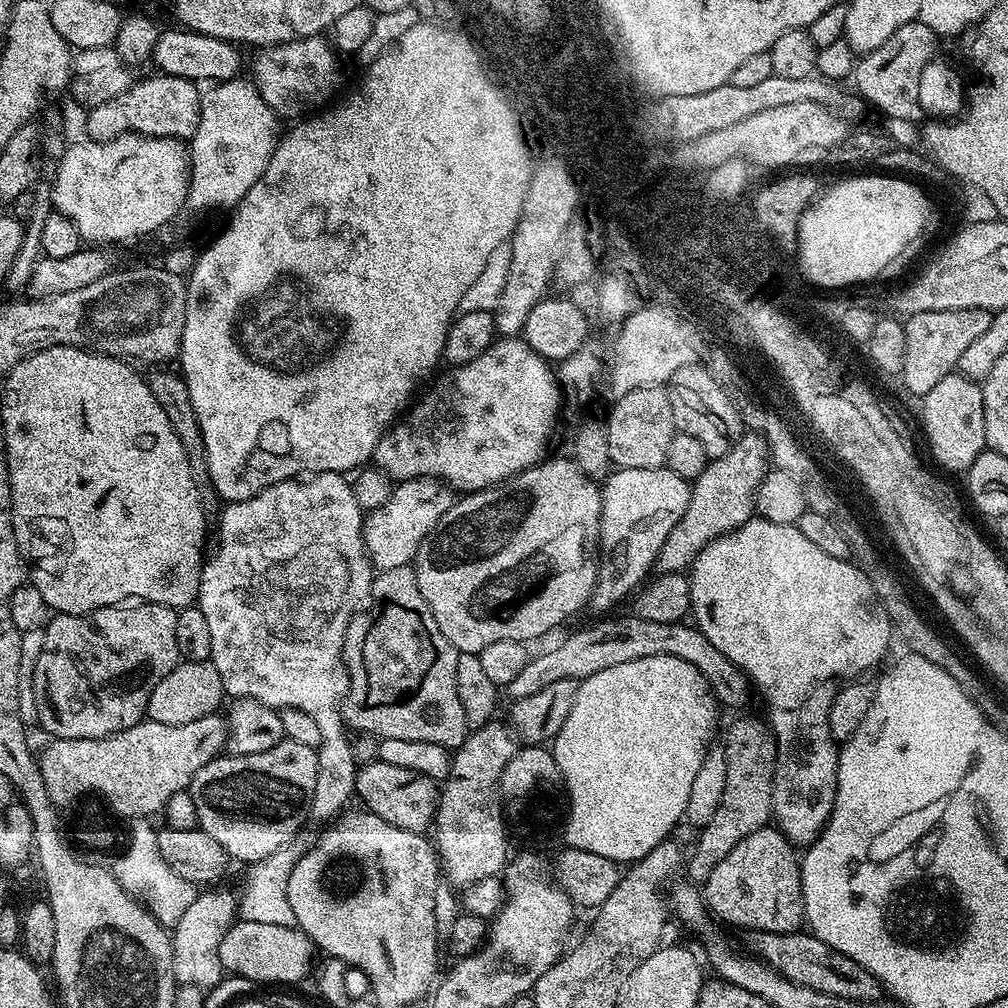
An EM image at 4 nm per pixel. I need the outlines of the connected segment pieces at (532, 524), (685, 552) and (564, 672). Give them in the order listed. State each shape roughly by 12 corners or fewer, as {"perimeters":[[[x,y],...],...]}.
{"perimeters":[[[545,458],[418,546],[457,653],[591,601],[600,494]],[[745,431],[709,459],[670,530],[660,572],[684,572],[756,512],[770,471],[765,438]],[[597,619],[533,655],[512,700],[634,658],[677,656],[721,705],[747,702],[748,675],[688,622]]]}

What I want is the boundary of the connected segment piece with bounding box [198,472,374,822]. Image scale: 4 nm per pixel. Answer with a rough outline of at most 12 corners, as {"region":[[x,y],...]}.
{"region":[[339,472],[229,503],[198,606],[225,693],[314,718],[308,811],[356,796],[348,621],[365,517]]}

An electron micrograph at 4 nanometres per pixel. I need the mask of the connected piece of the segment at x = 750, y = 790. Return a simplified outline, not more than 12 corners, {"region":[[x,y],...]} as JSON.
{"region":[[736,720],[722,747],[726,790],[687,879],[710,870],[773,819],[776,737]]}

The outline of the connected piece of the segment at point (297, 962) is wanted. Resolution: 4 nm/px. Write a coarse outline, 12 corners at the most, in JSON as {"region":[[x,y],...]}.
{"region":[[233,922],[218,954],[225,973],[296,984],[314,945],[295,926]]}

